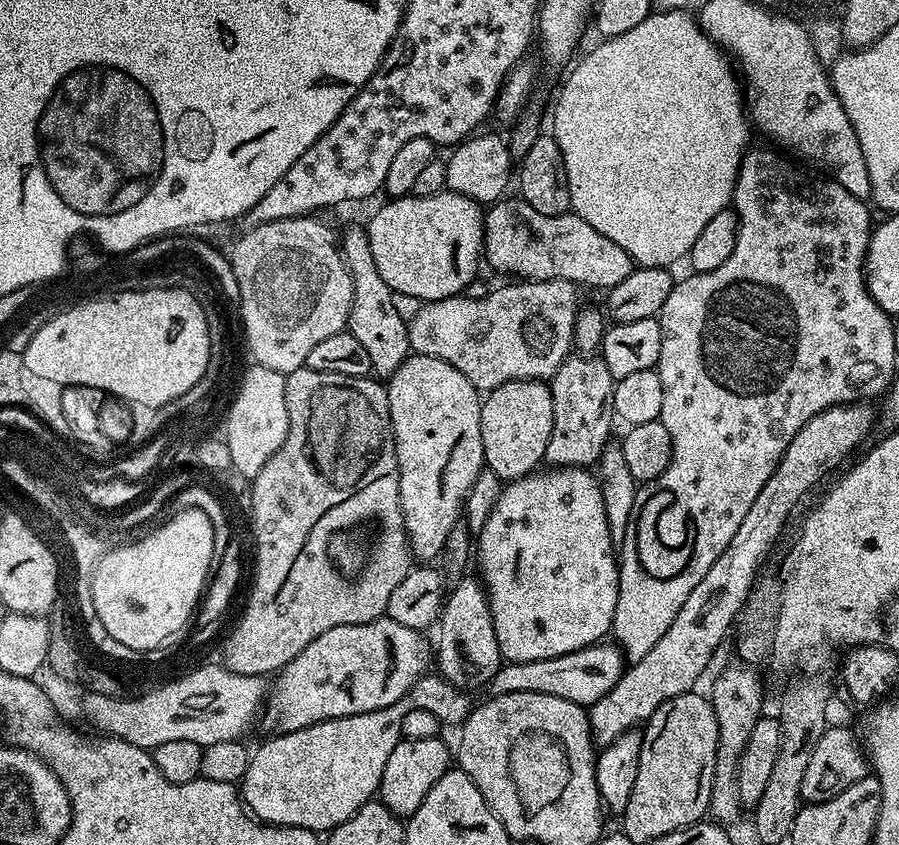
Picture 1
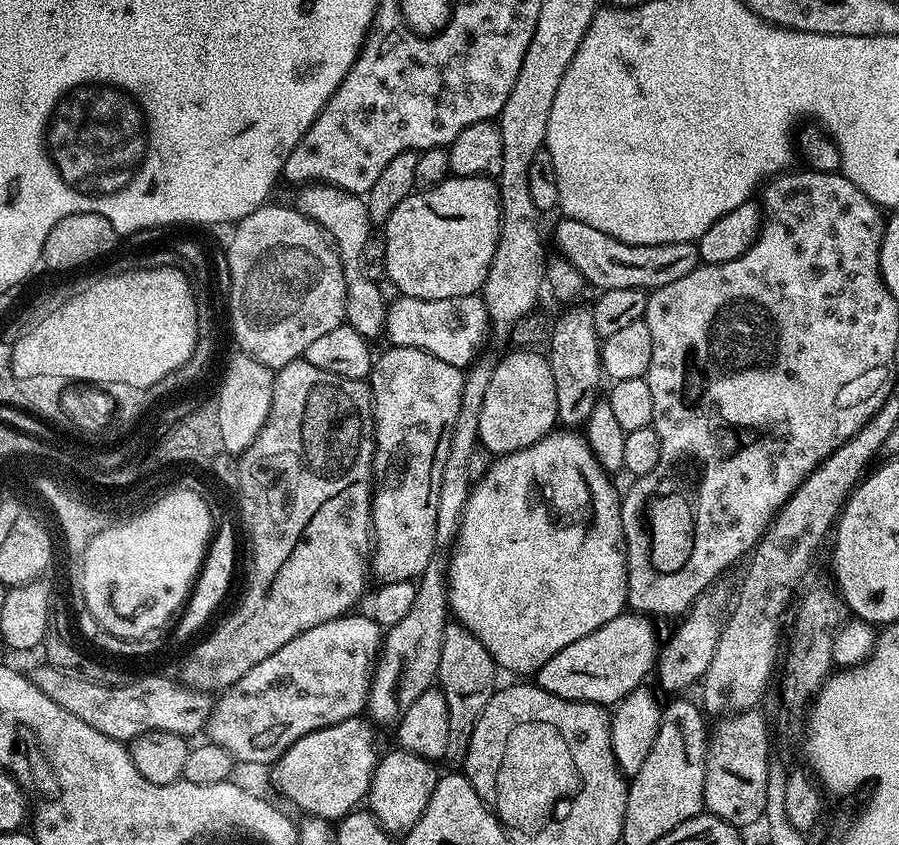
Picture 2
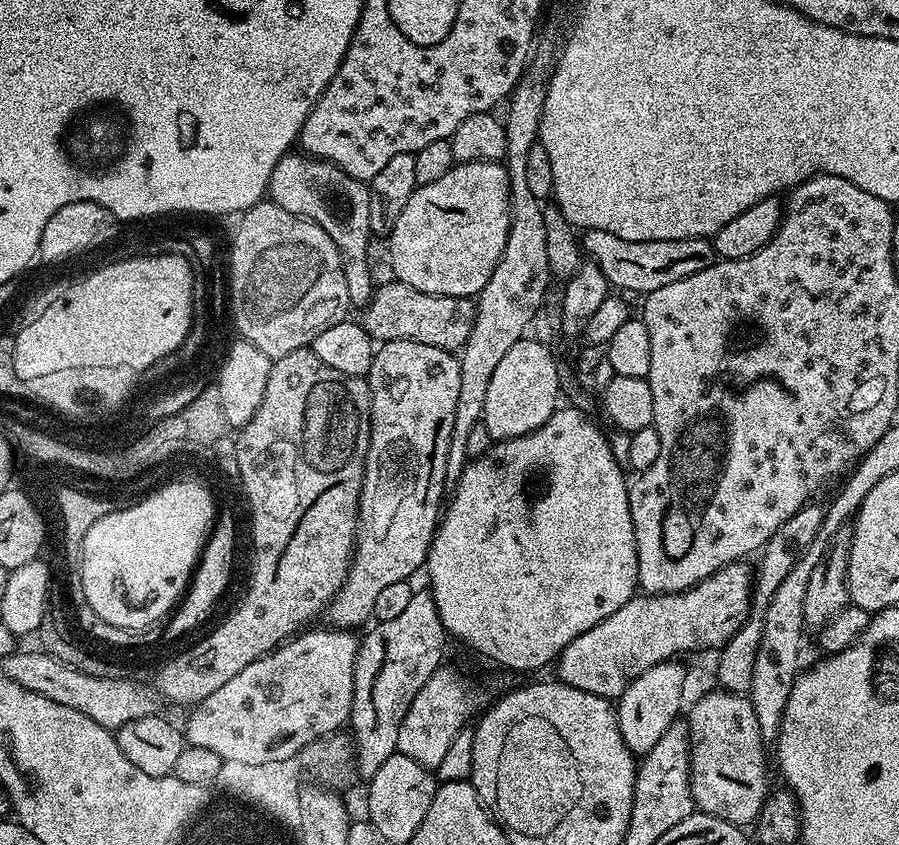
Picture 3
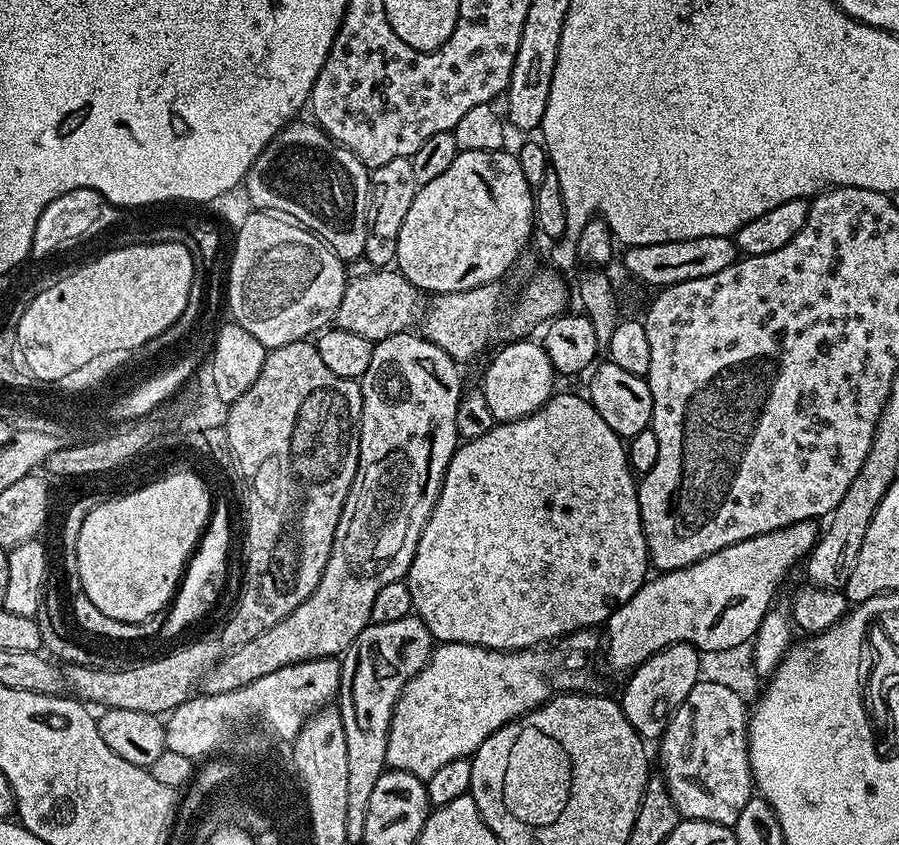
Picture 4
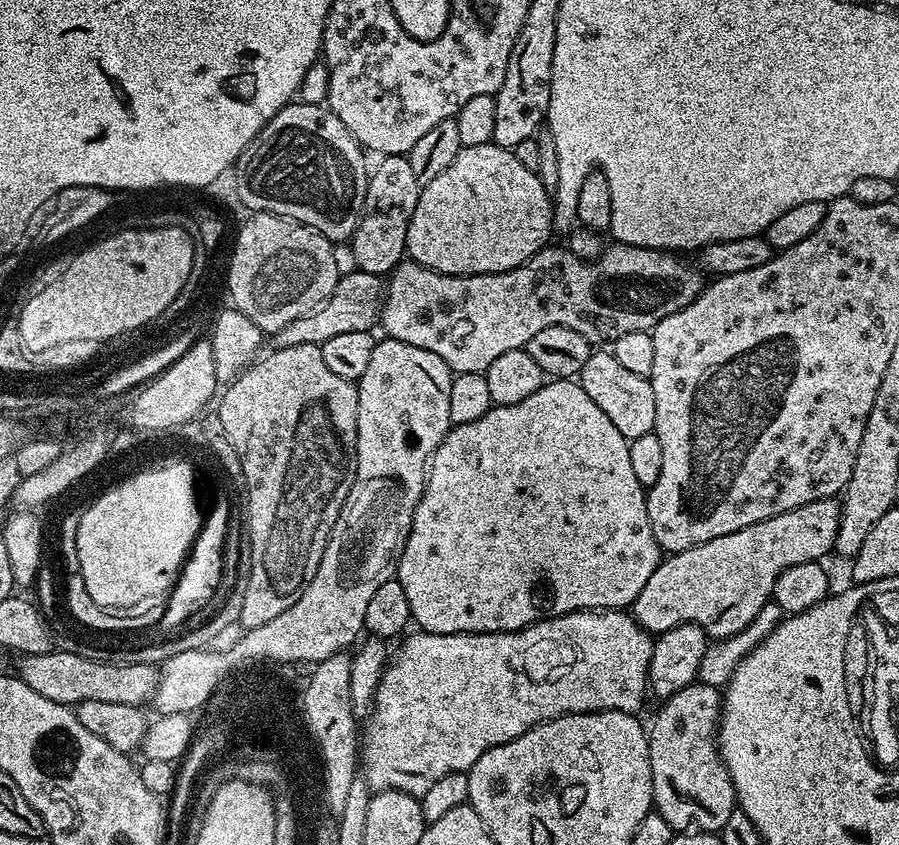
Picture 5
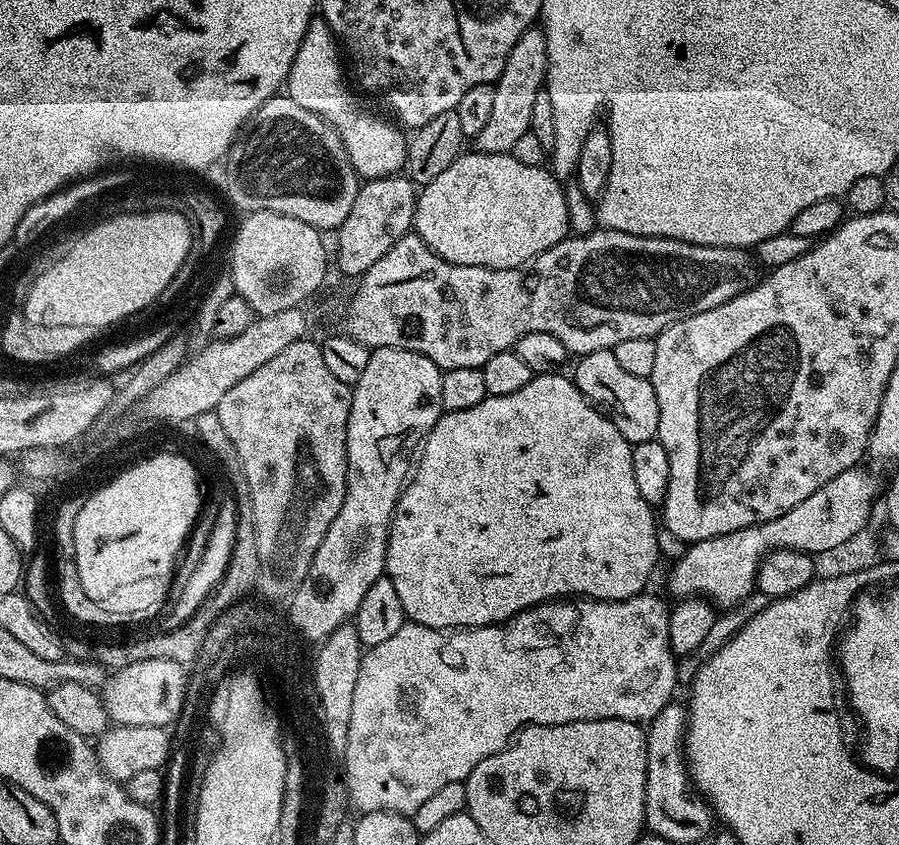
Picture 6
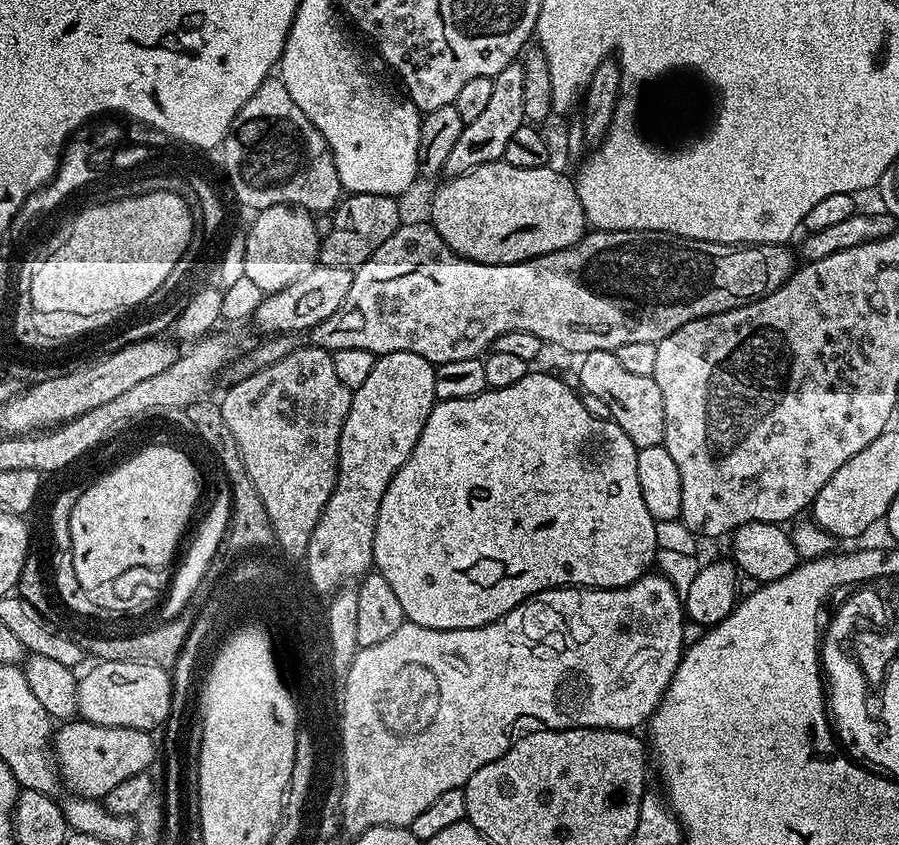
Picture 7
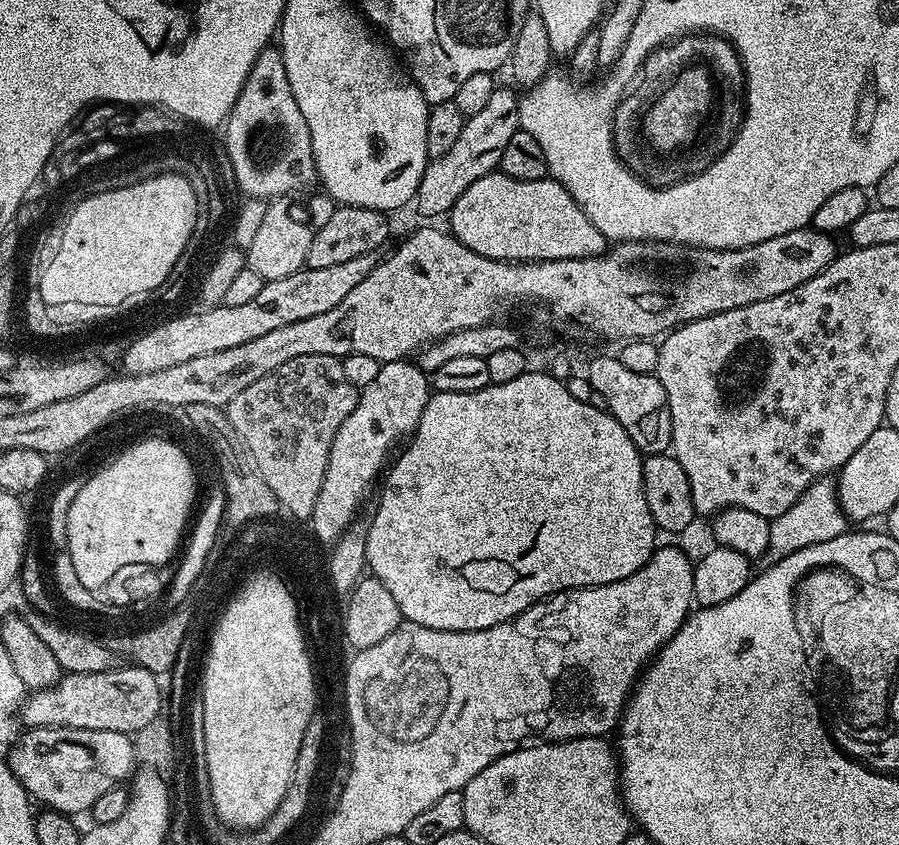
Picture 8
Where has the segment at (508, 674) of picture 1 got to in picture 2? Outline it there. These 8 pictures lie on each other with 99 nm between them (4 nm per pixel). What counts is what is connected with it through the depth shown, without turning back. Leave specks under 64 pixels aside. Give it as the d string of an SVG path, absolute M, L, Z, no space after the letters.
M639 614L615 616L606 626L598 626L598 630L586 634L586 638L578 638L578 642L570 642L570 646L558 650L550 662L534 673L534 683L558 698L615 706L641 687L644 678L653 671L658 640L656 644L652 624L651 619Z

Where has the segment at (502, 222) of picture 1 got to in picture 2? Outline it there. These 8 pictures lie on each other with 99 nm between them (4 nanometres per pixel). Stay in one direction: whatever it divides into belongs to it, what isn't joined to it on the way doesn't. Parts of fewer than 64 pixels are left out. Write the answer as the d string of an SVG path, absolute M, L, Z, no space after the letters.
M560 218L556 224L556 244L560 247L559 255L569 260L596 290L661 288L670 282L678 282L678 278L686 278L690 270L699 268L702 263L699 247L691 240L650 246L627 244L618 242L618 238L610 238L610 234L602 234L602 230L594 230L594 226L586 226L586 222L567 218Z

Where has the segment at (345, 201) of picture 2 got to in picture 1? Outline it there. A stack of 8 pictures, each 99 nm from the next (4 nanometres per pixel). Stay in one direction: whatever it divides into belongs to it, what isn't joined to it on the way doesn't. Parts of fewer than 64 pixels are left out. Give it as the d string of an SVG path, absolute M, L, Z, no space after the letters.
M363 227L348 228L342 232L342 255L352 279L352 305L348 315L347 331L358 338L359 344L370 357L372 372L377 377L387 378L410 354L408 326L393 305L392 288L382 282L378 266L374 266L374 254L370 254L370 242Z

